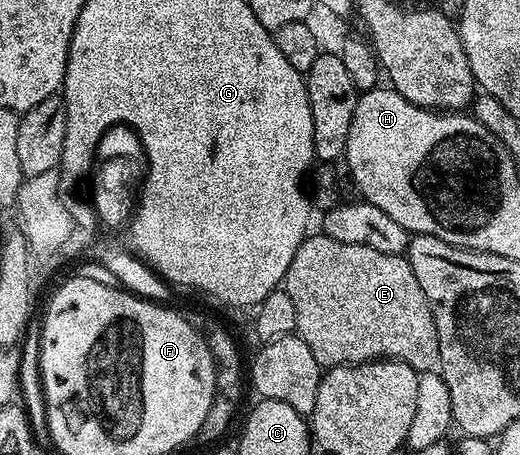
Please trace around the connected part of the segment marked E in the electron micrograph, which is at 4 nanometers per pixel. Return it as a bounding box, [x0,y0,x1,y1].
[282,234,439,373]

